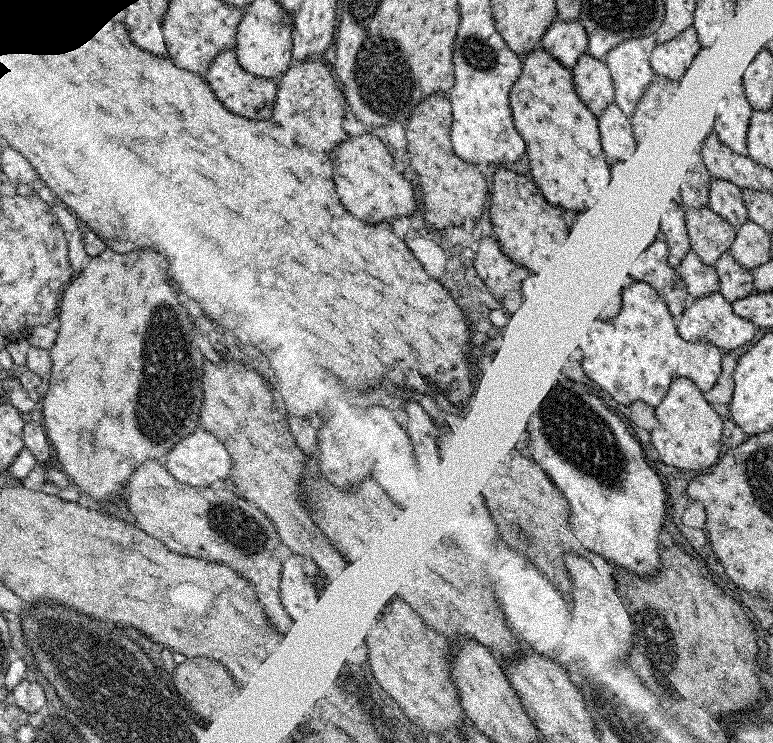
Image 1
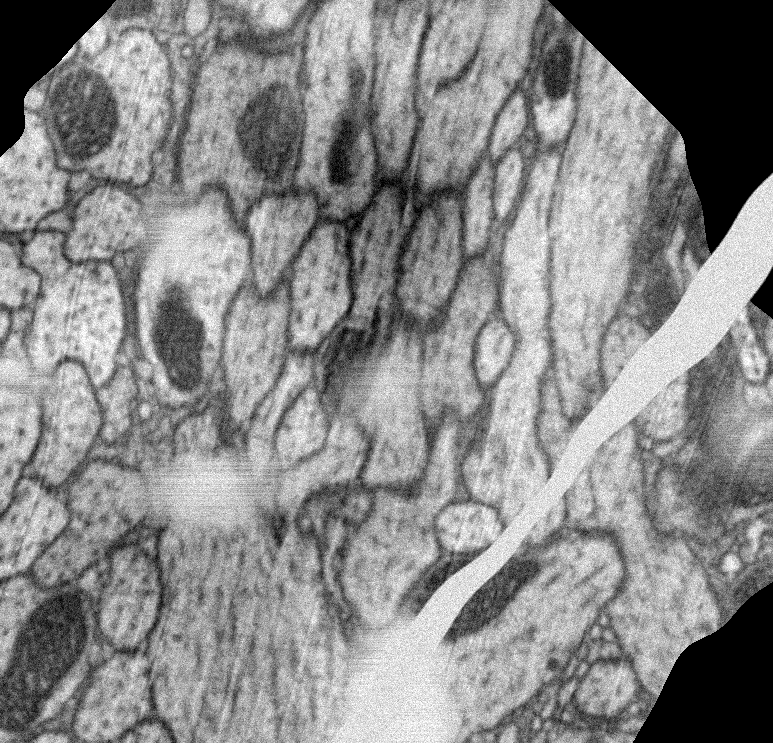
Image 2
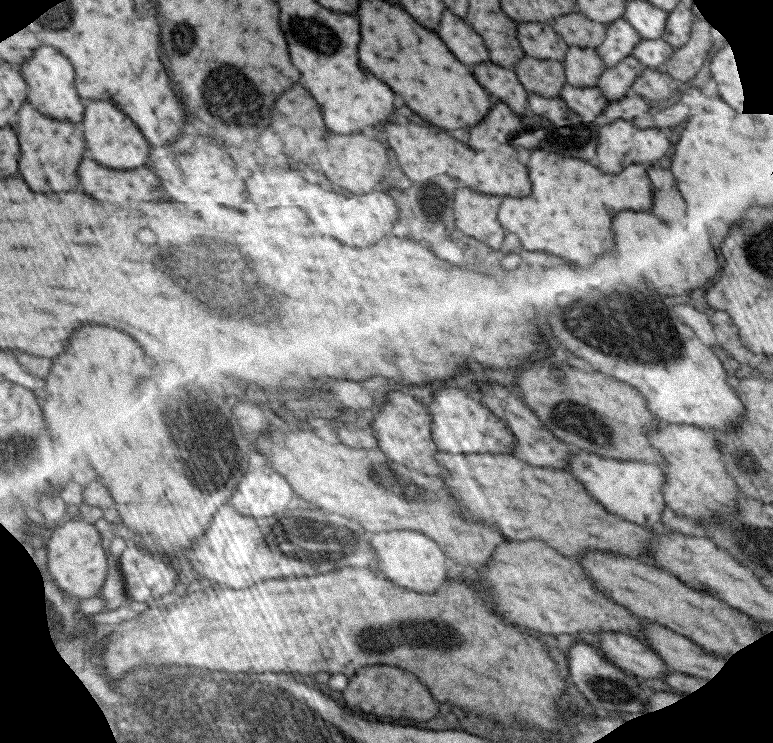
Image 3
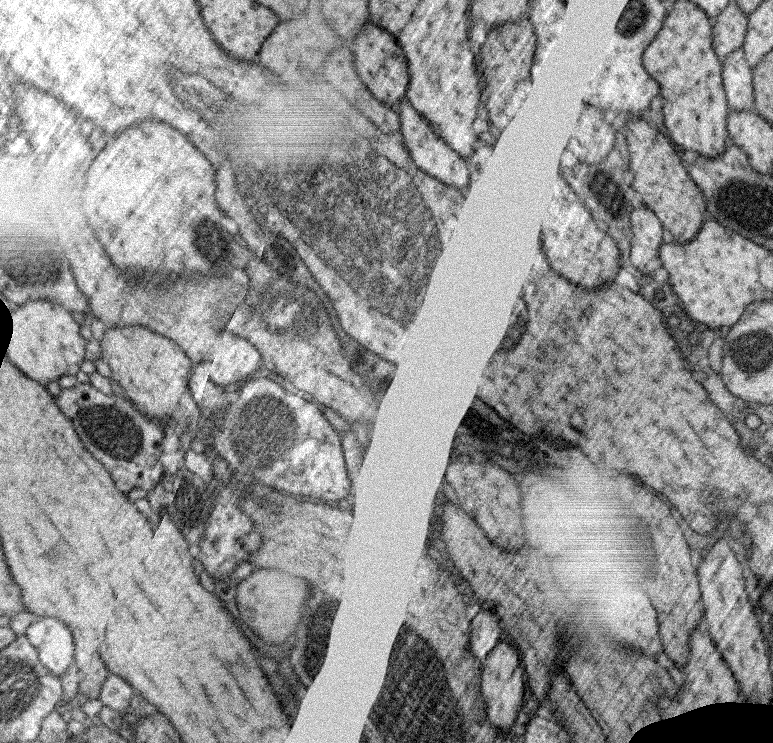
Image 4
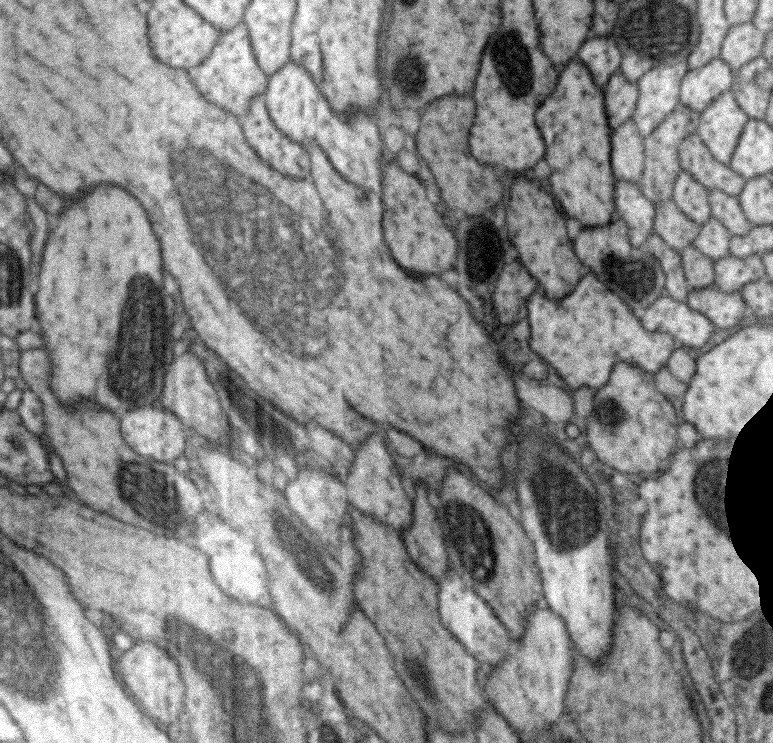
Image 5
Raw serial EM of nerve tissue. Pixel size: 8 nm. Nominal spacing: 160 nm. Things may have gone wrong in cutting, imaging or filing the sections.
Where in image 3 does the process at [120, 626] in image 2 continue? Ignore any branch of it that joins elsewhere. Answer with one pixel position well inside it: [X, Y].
[359, 216]

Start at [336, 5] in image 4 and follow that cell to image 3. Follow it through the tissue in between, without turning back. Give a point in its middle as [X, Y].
[50, 79]

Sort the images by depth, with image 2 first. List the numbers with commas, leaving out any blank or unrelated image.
2, 1, 3, 5, 4

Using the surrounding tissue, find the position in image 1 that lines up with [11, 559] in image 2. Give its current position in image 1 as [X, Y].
[468, 100]

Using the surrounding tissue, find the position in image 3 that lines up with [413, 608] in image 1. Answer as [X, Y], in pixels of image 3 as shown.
[472, 524]

